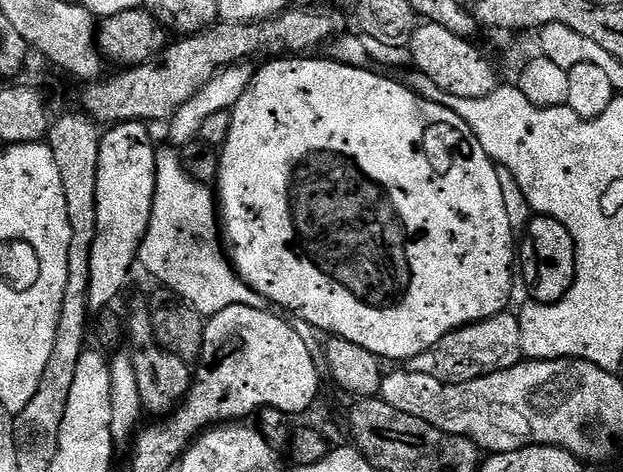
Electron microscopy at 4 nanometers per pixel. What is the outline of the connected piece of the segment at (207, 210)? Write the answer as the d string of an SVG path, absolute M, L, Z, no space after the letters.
M169 148L161 153L156 160L156 195L154 208L150 216L150 224L146 236L140 245L138 255L139 265L145 266L164 286L169 286L171 293L187 305L193 306L201 316L211 316L222 312L231 306L249 306L250 308L265 309L266 303L262 295L254 292L241 280L231 261L222 249L218 237L218 198L211 185L195 182L184 171L179 153Z

